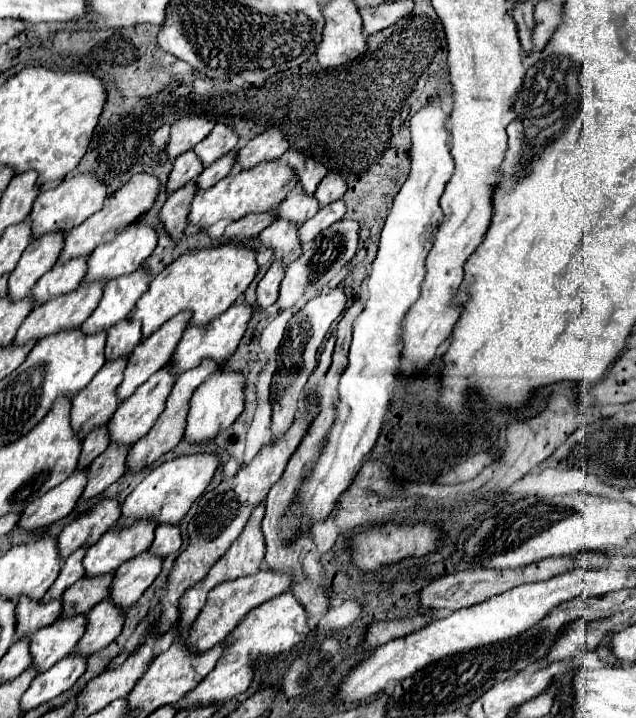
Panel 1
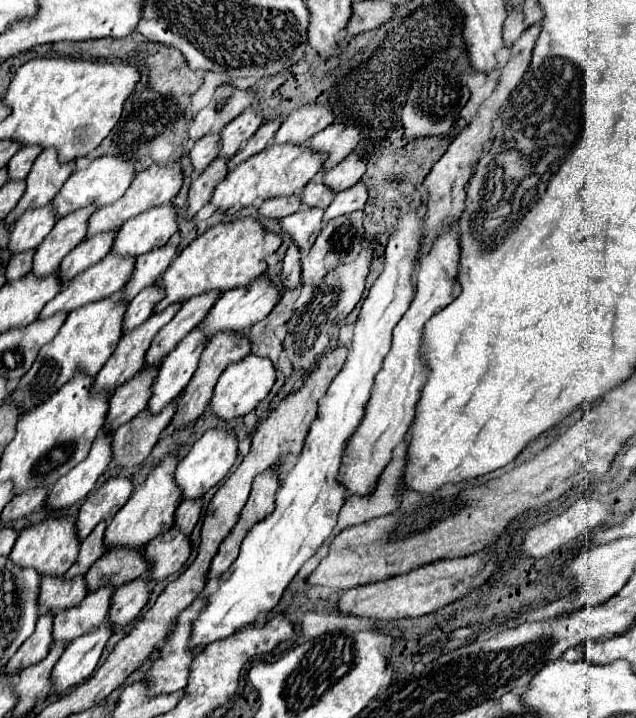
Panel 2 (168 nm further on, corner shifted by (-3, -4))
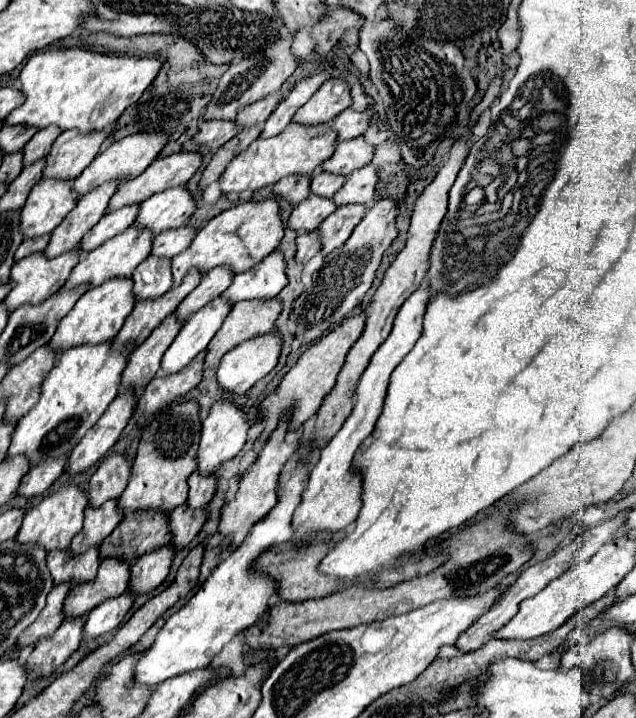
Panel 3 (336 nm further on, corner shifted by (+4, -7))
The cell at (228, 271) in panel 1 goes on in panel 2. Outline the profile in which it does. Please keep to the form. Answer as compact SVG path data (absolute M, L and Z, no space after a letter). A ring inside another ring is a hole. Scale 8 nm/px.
M254 217L214 225L204 235L194 239L160 277L164 297L154 305L154 313L164 311L172 303L186 303L188 299L208 291L226 293L230 289L250 285L266 271L266 257L272 255L280 247L280 243L280 235L264 231Z

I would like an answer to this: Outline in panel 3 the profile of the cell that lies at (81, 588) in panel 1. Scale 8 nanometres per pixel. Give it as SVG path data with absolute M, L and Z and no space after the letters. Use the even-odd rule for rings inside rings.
M125 514L119 526L99 546L101 558L117 556L131 562L149 550L169 544L171 528L167 526L167 518L167 514Z

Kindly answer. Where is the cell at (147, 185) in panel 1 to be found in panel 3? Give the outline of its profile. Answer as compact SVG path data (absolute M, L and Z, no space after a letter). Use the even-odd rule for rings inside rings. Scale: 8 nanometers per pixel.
M177 152L157 158L143 174L129 178L119 186L109 202L109 210L119 210L127 204L139 204L155 192L187 184L201 166L199 152Z

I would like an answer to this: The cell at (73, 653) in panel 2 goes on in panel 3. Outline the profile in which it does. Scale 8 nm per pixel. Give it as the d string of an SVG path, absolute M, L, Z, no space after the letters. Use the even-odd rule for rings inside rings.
M125 590L121 596L109 598L107 602L101 602L95 610L87 614L83 634L85 636L103 636L113 632L125 618L133 604L133 594Z

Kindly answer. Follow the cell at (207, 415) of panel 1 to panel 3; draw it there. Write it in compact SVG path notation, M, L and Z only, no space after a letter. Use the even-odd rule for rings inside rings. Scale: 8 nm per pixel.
M271 330L241 342L235 350L229 350L217 368L219 386L233 394L249 392L263 376L267 376L267 372L275 368L281 344L283 340L277 330Z

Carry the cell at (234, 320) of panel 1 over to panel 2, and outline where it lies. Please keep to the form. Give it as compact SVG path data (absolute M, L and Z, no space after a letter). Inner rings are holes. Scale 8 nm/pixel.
M260 277L260 279L252 281L248 287L226 291L226 295L222 295L212 305L212 309L202 319L202 323L198 325L198 329L202 331L202 335L204 335L206 341L212 339L218 333L242 333L244 329L250 329L252 325L256 325L258 321L262 321L272 311L272 307L276 305L278 299L280 299L280 287L276 287L270 281L264 281Z

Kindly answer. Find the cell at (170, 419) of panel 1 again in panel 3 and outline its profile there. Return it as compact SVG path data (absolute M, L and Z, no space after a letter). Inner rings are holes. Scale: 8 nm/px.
M279 296L267 300L251 300L251 302L237 302L229 316L225 318L219 332L213 336L213 342L207 346L205 358L205 372L215 374L219 360L235 348L239 342L255 336L265 334L275 328L275 320L279 318L283 302Z

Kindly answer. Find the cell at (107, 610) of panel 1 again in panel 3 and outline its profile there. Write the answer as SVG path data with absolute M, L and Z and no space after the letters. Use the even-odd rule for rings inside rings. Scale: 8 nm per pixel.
M173 544L163 546L163 550L155 550L155 554L143 554L143 558L139 558L139 562L133 562L131 566L129 590L133 594L155 590L167 578L169 568L173 564L173 556Z

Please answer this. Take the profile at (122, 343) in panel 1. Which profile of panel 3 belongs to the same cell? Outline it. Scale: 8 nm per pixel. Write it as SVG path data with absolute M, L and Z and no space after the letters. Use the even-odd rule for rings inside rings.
M149 256L133 272L135 296L137 300L151 300L165 294L173 286L171 278L171 260Z

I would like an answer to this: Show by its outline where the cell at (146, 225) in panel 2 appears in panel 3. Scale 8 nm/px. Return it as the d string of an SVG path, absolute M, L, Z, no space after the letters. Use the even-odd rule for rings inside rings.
M187 186L167 188L141 202L135 226L161 234L165 230L185 226L195 210L197 204Z

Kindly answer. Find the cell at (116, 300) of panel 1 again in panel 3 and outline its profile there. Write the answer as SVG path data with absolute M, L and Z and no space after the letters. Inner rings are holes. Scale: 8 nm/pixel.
M179 226L175 230L165 230L163 234L155 236L151 254L163 256L163 258L173 258L193 242L195 234L197 234L197 230L193 226Z

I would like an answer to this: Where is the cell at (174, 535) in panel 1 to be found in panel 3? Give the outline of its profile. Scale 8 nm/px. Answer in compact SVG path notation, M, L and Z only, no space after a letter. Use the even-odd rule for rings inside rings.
M191 474L189 478L189 500L191 508L207 506L217 490L217 474Z

